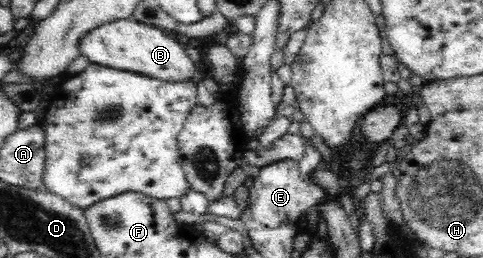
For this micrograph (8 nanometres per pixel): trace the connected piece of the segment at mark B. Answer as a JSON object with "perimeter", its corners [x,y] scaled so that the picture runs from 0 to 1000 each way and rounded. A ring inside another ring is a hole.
{"perimeter":[[[271,70],[228,81],[178,128],[166,159],[164,205],[178,217],[186,244],[222,252],[232,267],[286,283],[344,318],[400,318],[416,264],[389,221],[389,205],[358,132]]]}

